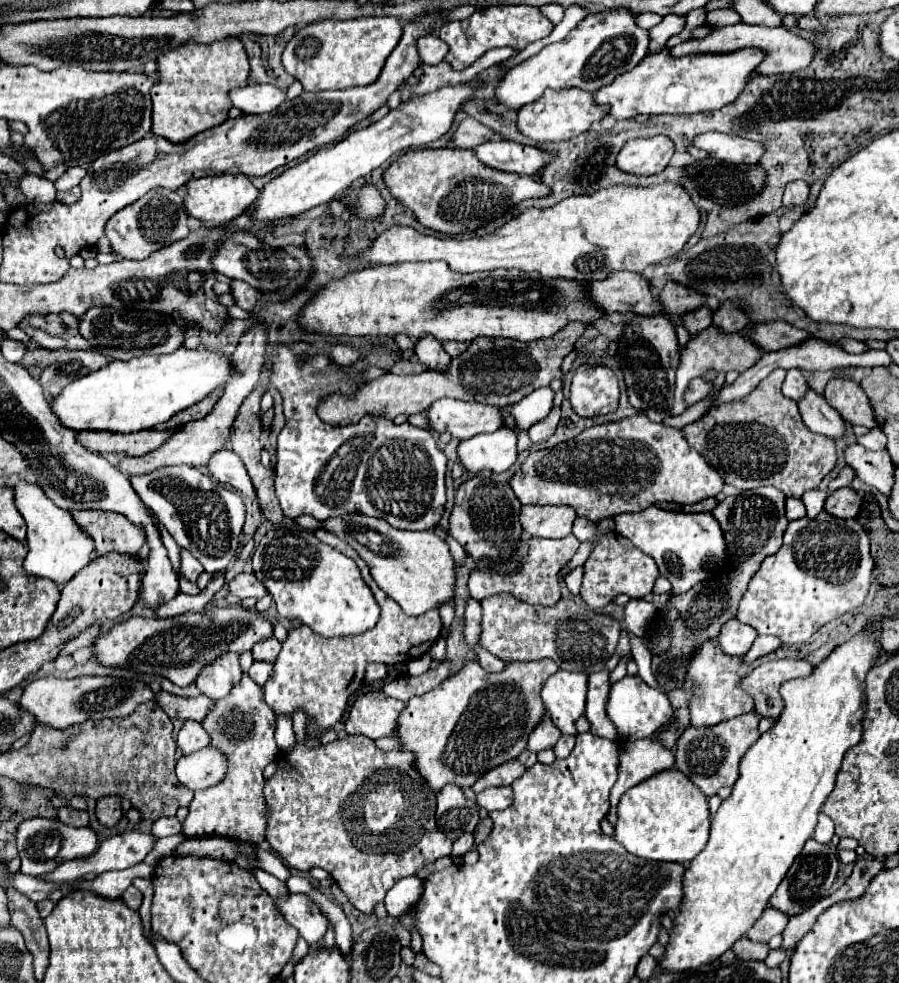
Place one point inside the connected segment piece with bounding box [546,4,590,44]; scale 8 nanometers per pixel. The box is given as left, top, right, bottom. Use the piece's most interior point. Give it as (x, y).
(575, 13)

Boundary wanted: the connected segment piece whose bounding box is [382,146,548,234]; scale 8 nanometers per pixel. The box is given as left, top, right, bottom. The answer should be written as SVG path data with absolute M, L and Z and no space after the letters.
M452 146L438 150L436 148L408 150L384 170L382 178L390 194L398 202L402 202L408 210L412 210L412 214L420 224L438 230L442 234L464 234L468 230L474 230L482 220L488 220L488 216L504 214L512 204L518 204L526 198L542 198L548 194L548 186L538 182L538 178L490 170L488 166L482 166L482 162L474 158L474 150L458 150Z

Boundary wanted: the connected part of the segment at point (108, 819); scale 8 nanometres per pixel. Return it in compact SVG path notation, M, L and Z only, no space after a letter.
M116 794L112 796L102 796L96 804L96 816L100 824L104 826L116 826L118 820L122 818L122 804Z

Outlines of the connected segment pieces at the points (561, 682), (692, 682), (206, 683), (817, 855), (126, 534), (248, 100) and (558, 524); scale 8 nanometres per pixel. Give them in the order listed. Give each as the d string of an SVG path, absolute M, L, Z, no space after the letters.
M558 670L542 686L542 702L562 734L576 736L576 718L584 714L588 676Z
M706 642L706 646L698 648L698 654L694 654L694 658L690 660L690 670L686 672L686 682L684 682L684 688L694 688L690 700L690 726L694 728L714 726L734 716L752 712L754 700L738 686L738 682L742 680L740 668L742 668L742 656L722 654L718 642Z
M224 654L218 658L218 662L206 666L202 674L196 680L196 686L200 688L202 694L206 694L212 700L224 698L230 694L230 690L240 682L242 670L238 664L236 654Z
M810 838L804 846L804 850L796 856L794 864L790 866L786 878L780 882L774 896L770 896L770 906L784 912L786 916L798 916L810 906L814 906L820 898L826 896L828 888L832 886L836 872L838 872L838 848L834 844L820 844L814 838Z
M70 510L74 522L92 536L94 556L104 556L108 552L136 556L144 546L146 538L138 526L116 512L102 510Z
M248 84L242 88L234 88L228 92L230 102L234 108L238 108L244 114L264 114L264 112L272 112L274 108L278 108L284 98L286 92L270 86L270 84Z
M522 506L522 528L530 536L564 538L572 532L574 518L572 506Z

